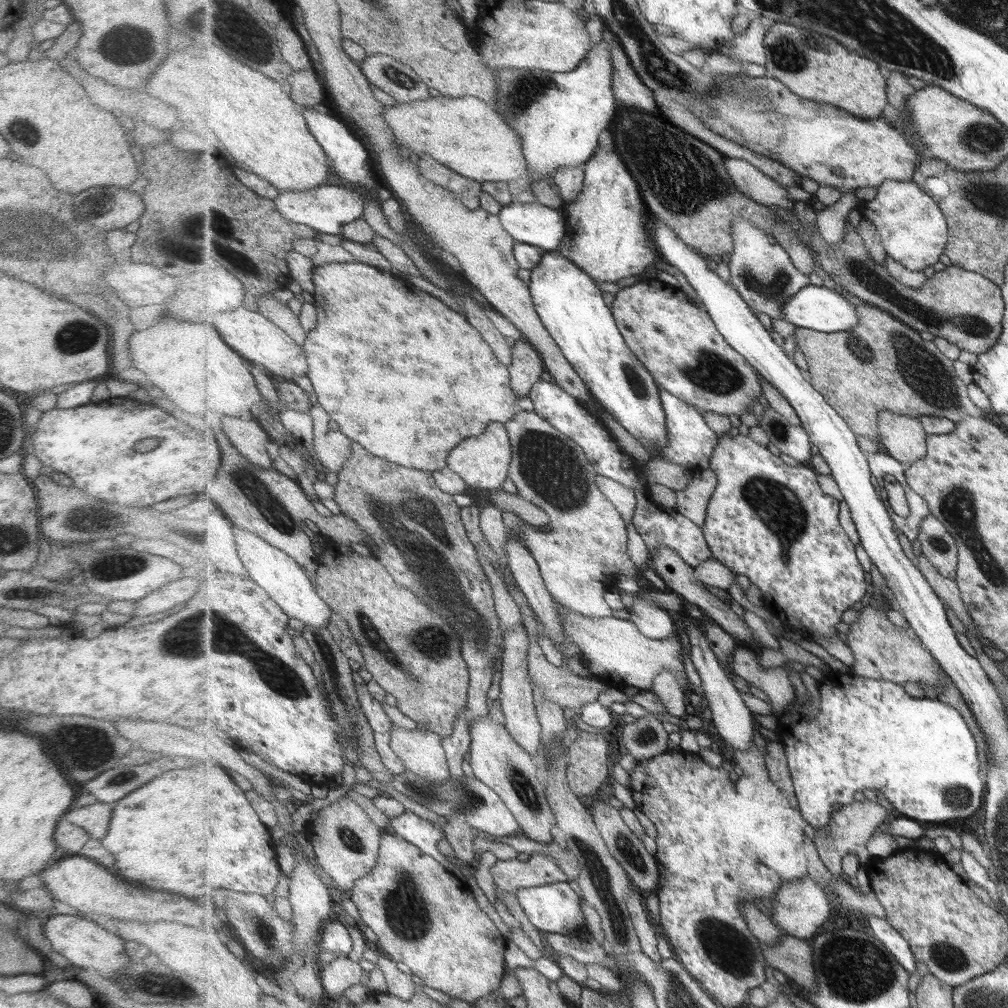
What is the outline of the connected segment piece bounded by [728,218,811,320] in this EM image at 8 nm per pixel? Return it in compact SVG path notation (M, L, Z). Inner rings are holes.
M738 218L733 225L735 250L730 256L729 268L731 285L746 300L754 312L768 315L771 319L784 318L783 307L793 299L805 286L811 285L809 276L801 274L783 246L764 230L757 228L744 218Z

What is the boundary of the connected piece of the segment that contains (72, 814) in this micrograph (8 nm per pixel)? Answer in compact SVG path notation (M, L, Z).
M97 801L79 808L70 808L62 818L69 824L83 828L94 839L101 840L107 832L111 812L112 804Z

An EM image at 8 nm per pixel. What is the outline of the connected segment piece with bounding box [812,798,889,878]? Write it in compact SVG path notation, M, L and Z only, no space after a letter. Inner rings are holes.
M865 798L862 802L854 801L854 804L840 806L831 814L833 814L831 825L812 831L813 842L833 877L845 878L843 859L849 853L857 853L863 866L867 866L873 860L874 856L870 853L867 843L889 818L889 810L883 808L881 804L877 804L877 801L872 802Z

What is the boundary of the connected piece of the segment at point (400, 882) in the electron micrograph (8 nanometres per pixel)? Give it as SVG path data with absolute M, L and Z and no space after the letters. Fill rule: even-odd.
M389 831L382 836L378 865L371 874L358 880L348 896L358 909L362 926L367 925L375 932L378 948L391 960L409 966L425 985L469 1004L475 1004L501 988L506 974L505 952L509 939L479 908L465 880L449 864L439 862L418 846Z

